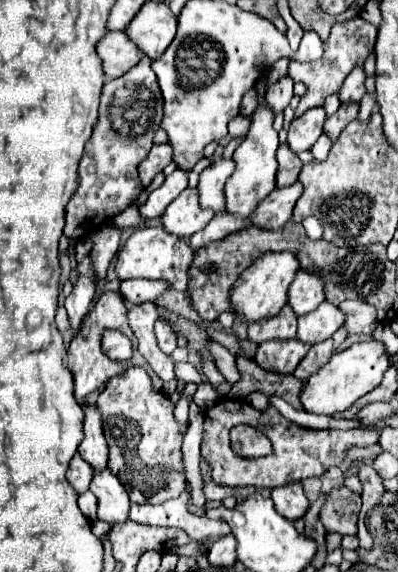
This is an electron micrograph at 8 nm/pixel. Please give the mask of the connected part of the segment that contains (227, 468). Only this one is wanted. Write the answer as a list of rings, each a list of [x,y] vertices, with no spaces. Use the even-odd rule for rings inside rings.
[[[221,398],[203,416],[205,416],[205,424],[203,424],[201,454],[213,468],[213,480],[225,486],[277,488],[283,484],[291,484],[295,480],[301,482],[311,476],[323,476],[331,466],[339,466],[345,460],[347,450],[351,446],[367,448],[367,446],[377,444],[377,438],[379,438],[379,430],[375,428],[349,428],[349,430],[303,428],[299,424],[287,422],[273,406],[267,406],[265,410],[259,412],[243,398]],[[237,424],[249,424],[261,430],[271,440],[273,454],[259,456],[259,458],[245,458],[245,456],[235,454],[229,448],[229,430]]]

